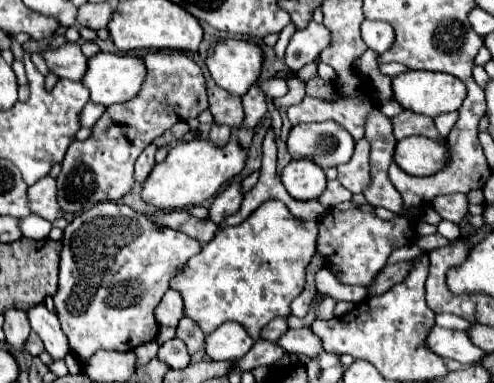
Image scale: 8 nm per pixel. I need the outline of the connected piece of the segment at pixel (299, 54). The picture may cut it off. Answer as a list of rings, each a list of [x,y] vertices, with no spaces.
[[[311,22],[307,28],[293,34],[285,50],[285,62],[291,70],[301,70],[305,64],[313,62],[327,44],[329,30],[323,24]]]

